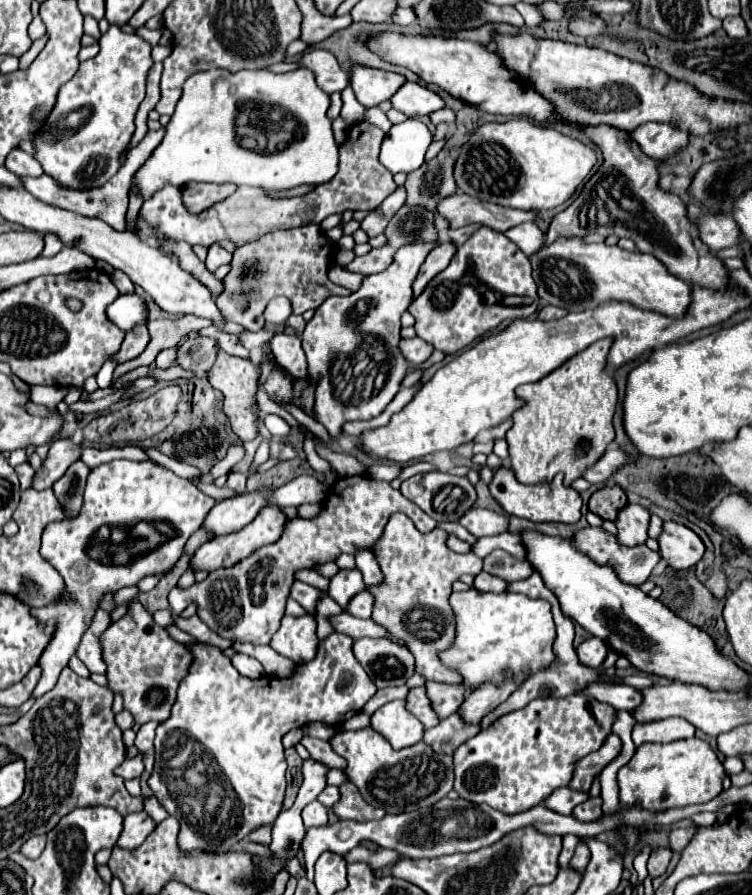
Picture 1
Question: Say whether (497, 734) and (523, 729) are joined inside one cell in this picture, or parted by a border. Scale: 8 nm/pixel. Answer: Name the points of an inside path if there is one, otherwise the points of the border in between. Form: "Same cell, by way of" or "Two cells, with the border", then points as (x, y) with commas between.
Same cell, by way of (510, 729)

